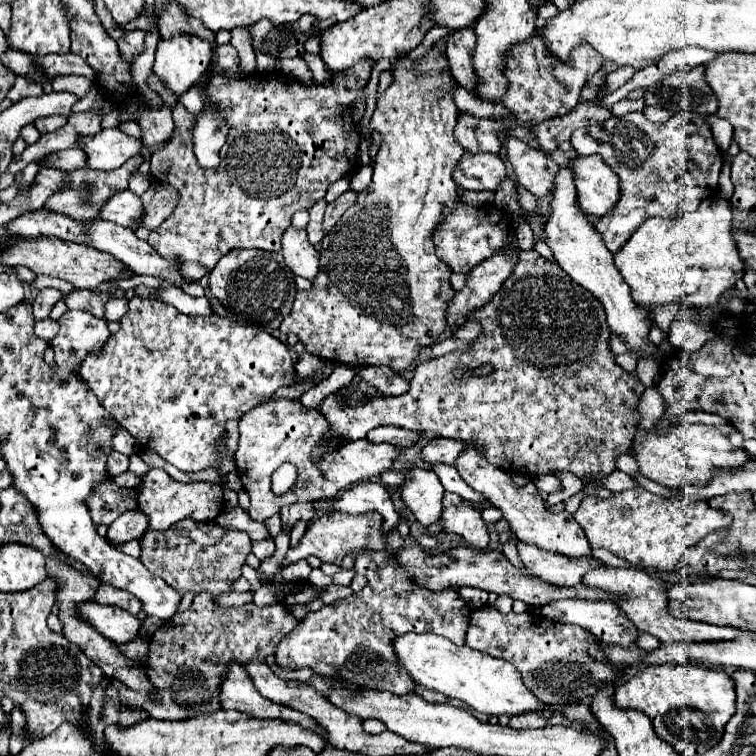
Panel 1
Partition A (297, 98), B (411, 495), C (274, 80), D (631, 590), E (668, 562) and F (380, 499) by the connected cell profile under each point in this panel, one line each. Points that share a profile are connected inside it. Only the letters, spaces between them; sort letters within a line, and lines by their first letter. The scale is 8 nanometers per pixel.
A C
B
D
E
F

